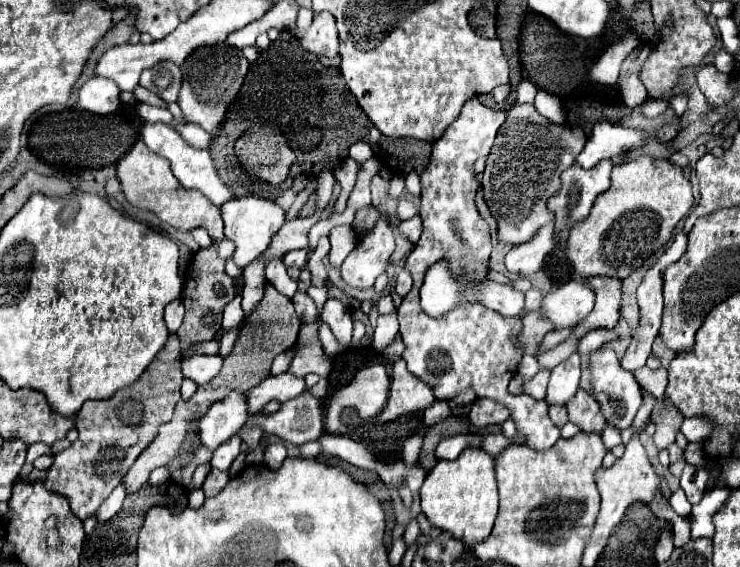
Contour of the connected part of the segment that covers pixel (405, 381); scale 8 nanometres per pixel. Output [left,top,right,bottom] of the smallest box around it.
[380,359,434,421]

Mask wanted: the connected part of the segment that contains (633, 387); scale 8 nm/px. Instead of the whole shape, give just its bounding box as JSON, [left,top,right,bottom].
[588,347,642,429]

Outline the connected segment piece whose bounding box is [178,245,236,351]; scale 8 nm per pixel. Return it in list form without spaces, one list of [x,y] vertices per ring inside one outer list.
[[[212,245],[208,249],[198,249],[194,253],[194,263],[186,273],[186,283],[182,291],[182,303],[186,307],[184,323],[178,329],[182,351],[186,351],[196,341],[210,341],[220,331],[222,311],[234,299],[234,295],[234,281],[224,273],[224,261],[216,255],[216,247]]]

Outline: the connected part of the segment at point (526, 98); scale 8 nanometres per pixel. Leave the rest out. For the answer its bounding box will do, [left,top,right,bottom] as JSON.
[516,79,538,103]

